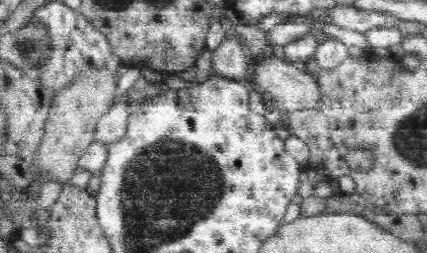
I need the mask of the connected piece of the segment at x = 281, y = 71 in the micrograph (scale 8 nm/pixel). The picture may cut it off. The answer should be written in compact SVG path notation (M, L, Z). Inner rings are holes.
M265 55L255 70L255 88L270 93L273 104L290 113L321 107L324 93L316 76L294 68L287 59Z

